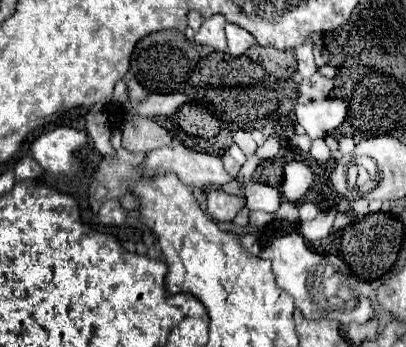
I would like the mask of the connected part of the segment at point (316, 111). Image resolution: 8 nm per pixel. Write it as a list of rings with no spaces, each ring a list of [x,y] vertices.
[[[321,99],[311,103],[301,103],[295,107],[297,123],[305,129],[311,139],[325,137],[329,131],[337,129],[347,115],[347,105],[339,99]]]

